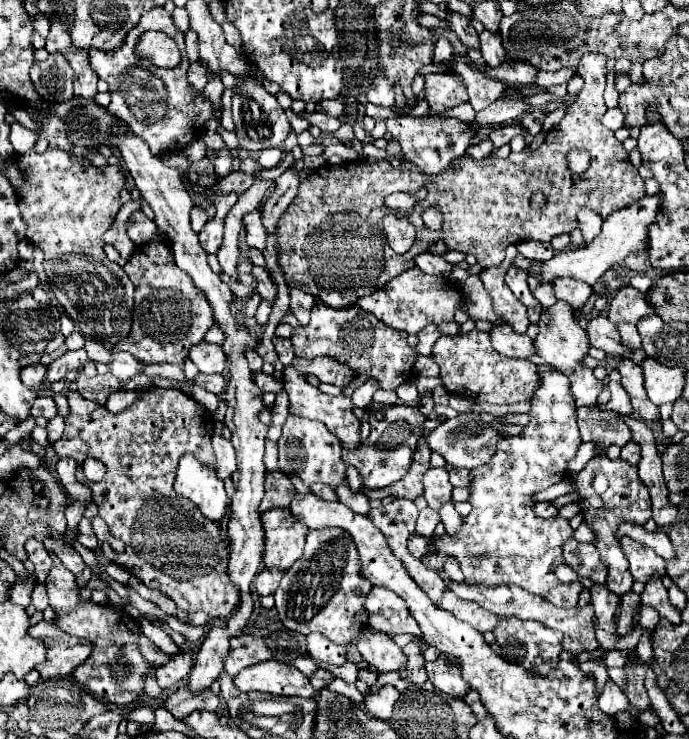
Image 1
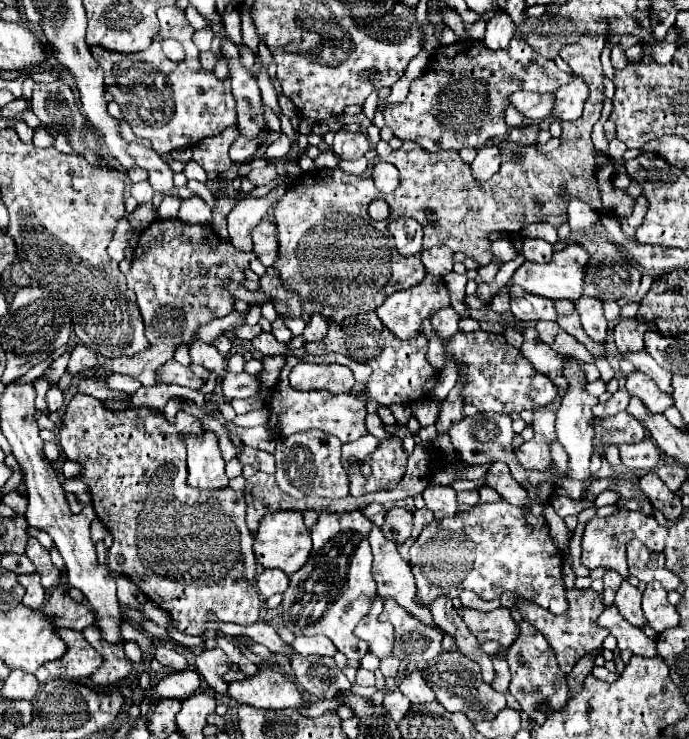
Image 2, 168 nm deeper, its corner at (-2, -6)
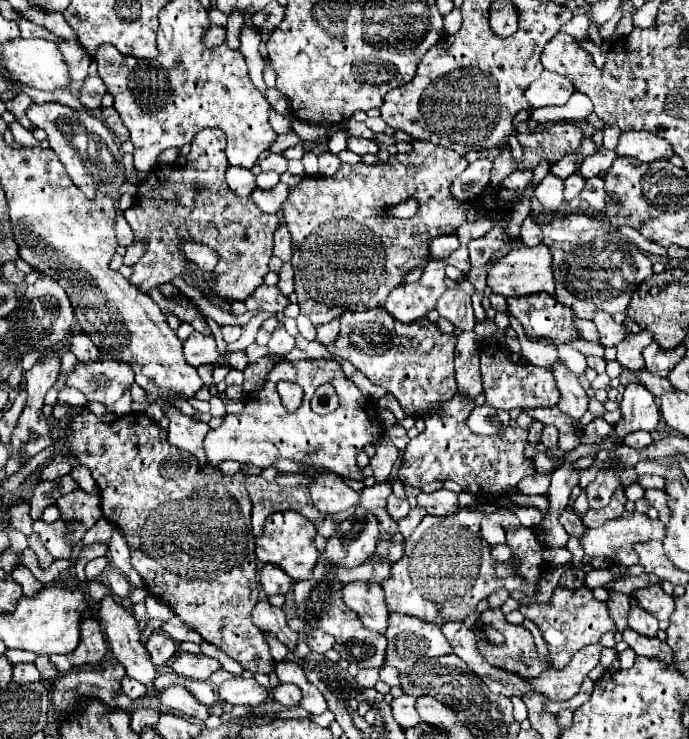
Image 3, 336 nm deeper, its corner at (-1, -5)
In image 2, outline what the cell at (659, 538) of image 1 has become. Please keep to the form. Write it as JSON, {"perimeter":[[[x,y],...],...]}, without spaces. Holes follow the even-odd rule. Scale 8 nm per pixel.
{"perimeter":[[[617,511],[605,519],[593,517],[585,531],[583,531],[583,543],[581,543],[581,563],[587,569],[597,567],[609,567],[617,571],[623,578],[629,577],[626,546],[631,539],[639,539],[643,545],[647,545],[651,551],[663,551],[667,527],[661,527],[653,515],[643,515],[641,511]]]}

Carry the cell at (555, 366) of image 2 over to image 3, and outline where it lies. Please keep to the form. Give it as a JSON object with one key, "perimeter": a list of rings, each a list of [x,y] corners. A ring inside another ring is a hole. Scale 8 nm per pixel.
{"perimeter":[[[554,362],[552,364],[552,374],[556,378],[556,384],[558,384],[558,390],[560,390],[560,402],[558,402],[558,408],[572,416],[574,420],[580,420],[582,414],[588,410],[588,396],[578,380],[576,374],[572,374],[568,370],[568,366],[564,362]]]}

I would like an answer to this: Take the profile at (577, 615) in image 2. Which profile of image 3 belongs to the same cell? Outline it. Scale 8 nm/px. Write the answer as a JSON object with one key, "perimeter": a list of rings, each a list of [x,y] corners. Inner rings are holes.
{"perimeter":[[[582,586],[578,590],[562,590],[556,588],[552,600],[547,604],[530,603],[521,605],[518,609],[525,618],[532,620],[544,632],[544,640],[552,654],[552,666],[562,670],[568,666],[570,658],[584,646],[596,644],[606,632],[616,632],[614,622],[606,614],[606,604],[594,600],[592,590]]]}

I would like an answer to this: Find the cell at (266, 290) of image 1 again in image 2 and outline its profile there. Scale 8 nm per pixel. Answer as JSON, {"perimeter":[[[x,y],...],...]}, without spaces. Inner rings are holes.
{"perimeter":[[[277,319],[277,321],[273,323],[273,335],[275,335],[275,339],[281,341],[281,343],[289,343],[289,341],[293,339],[293,333],[287,329],[287,325],[285,325],[281,319]]]}

